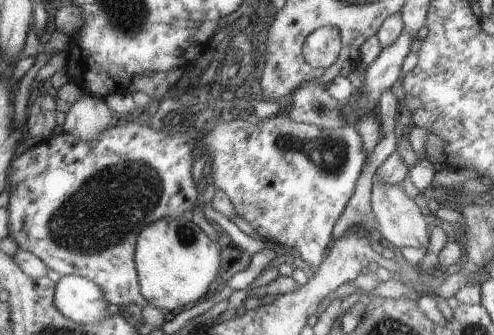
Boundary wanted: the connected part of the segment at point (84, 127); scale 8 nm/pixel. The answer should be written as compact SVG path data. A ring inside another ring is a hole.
M84 92L81 98L72 101L64 124L61 125L64 133L74 135L82 142L97 139L112 126L111 109L104 101L98 101Z

